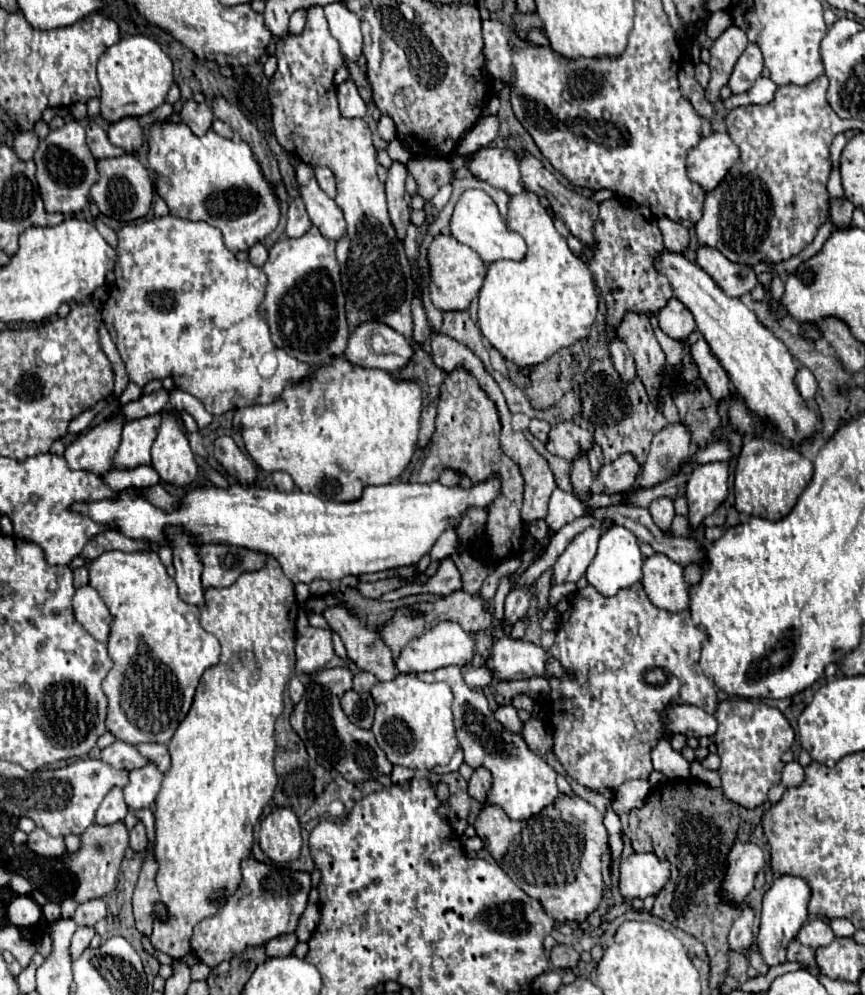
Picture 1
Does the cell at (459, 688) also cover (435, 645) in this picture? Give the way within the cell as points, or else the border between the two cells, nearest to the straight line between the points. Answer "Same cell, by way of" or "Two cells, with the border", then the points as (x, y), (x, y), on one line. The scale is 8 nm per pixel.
Two cells, with the border (416, 675), (419, 673), (427, 673), (427, 671), (434, 671), (438, 668), (443, 668), (451, 665), (460, 667)

